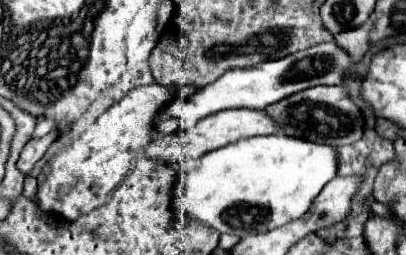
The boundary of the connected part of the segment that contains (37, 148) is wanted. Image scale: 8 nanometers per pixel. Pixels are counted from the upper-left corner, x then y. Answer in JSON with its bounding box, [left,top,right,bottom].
[18,130,58,174]

